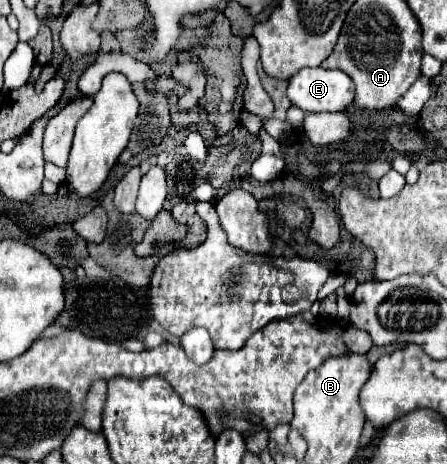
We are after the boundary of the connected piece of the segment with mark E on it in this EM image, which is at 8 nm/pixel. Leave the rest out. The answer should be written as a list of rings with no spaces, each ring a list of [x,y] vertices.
[[[302,69],[288,83],[288,99],[304,113],[338,113],[352,105],[354,83],[338,69]]]

